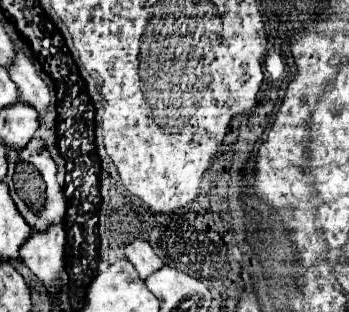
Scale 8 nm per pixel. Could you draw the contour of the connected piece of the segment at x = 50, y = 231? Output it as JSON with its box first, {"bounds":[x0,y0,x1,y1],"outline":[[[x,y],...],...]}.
{"bounds":[20,224,66,296],"outline":[[[54,224],[54,228],[46,228],[46,232],[32,232],[30,240],[22,244],[20,258],[24,264],[42,280],[48,288],[48,294],[54,296],[60,286],[60,270],[64,266],[64,244],[66,234],[62,224]]]}

